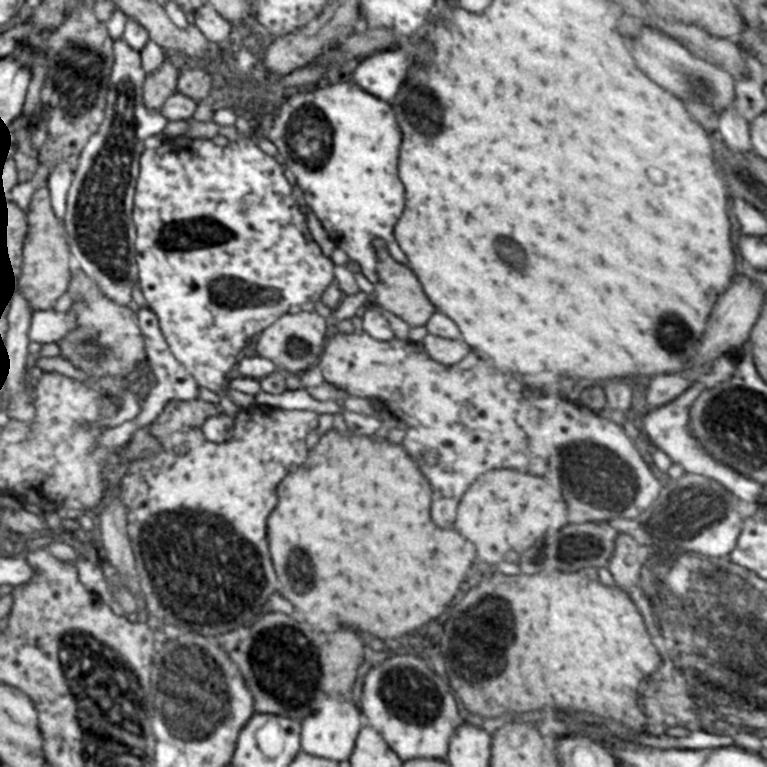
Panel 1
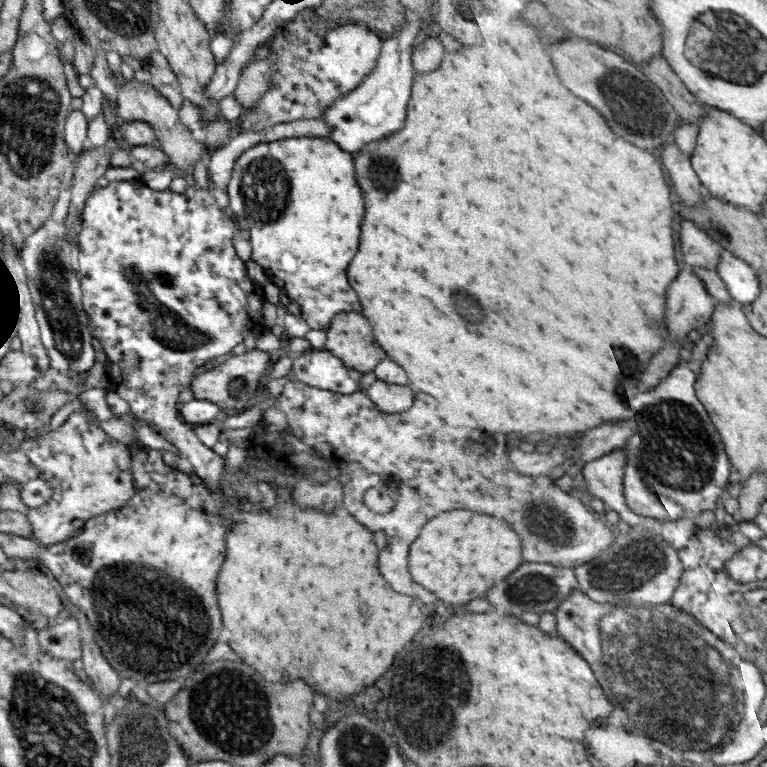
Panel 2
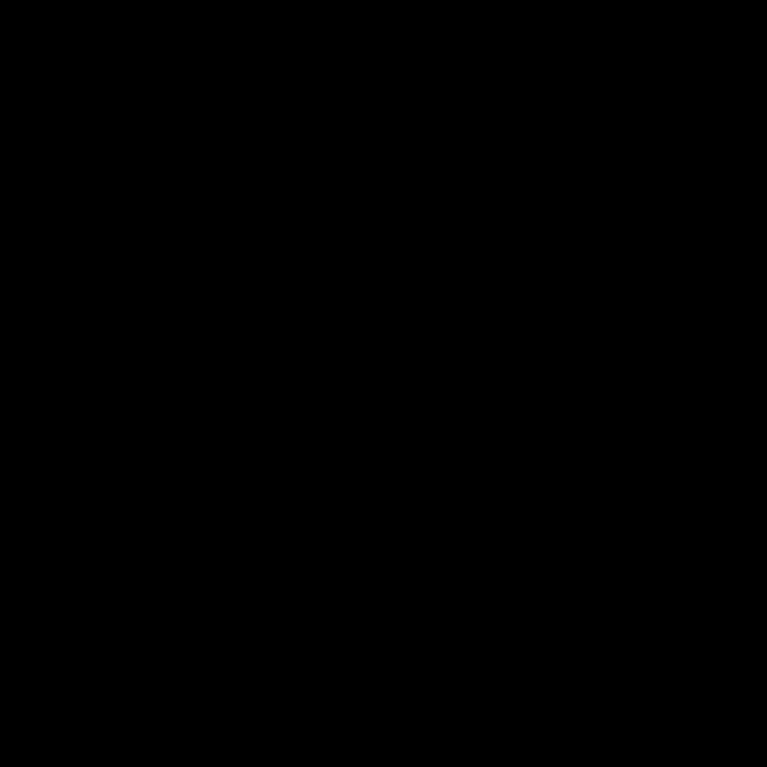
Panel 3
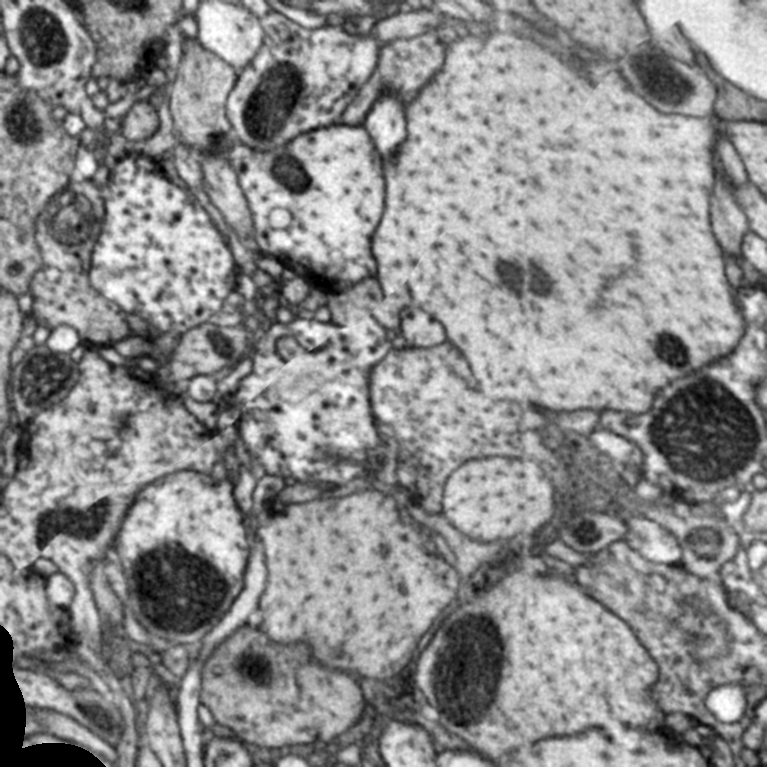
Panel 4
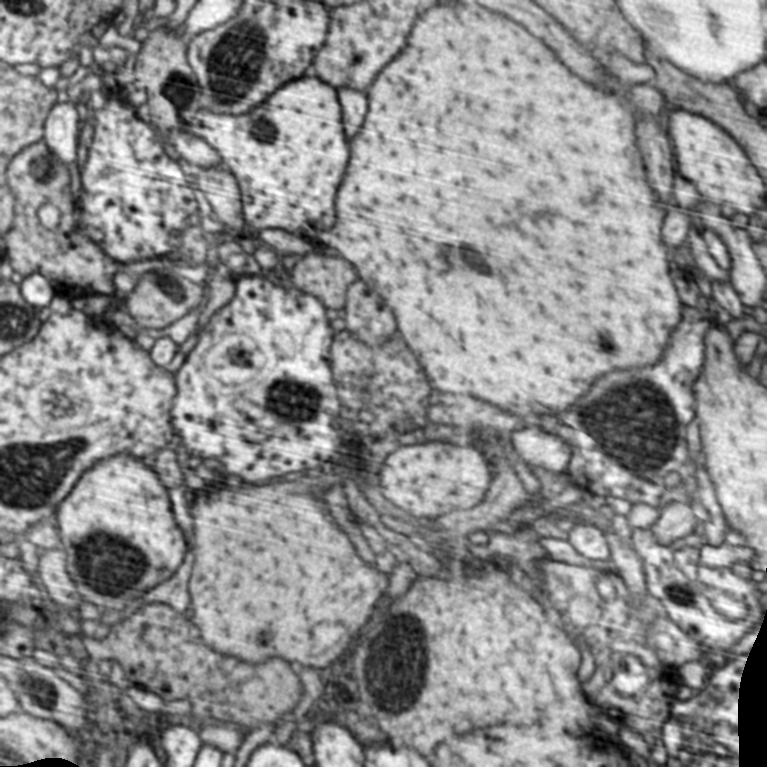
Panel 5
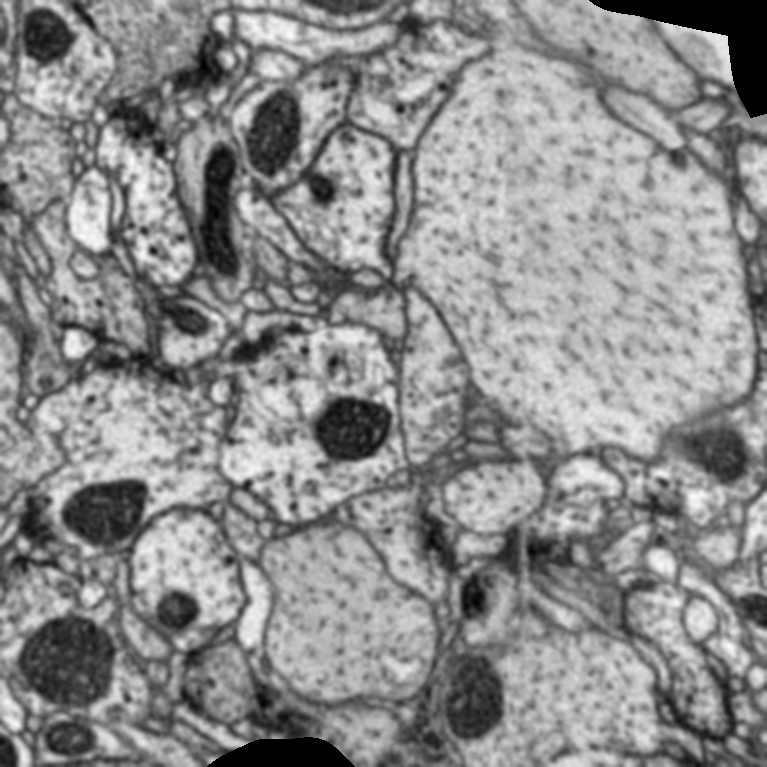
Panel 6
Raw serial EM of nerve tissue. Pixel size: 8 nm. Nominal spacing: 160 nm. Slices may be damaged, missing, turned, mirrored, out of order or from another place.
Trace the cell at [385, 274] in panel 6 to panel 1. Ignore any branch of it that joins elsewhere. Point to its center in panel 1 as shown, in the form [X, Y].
[340, 145]

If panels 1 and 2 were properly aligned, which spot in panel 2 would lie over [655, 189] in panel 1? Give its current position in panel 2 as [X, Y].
[592, 206]

